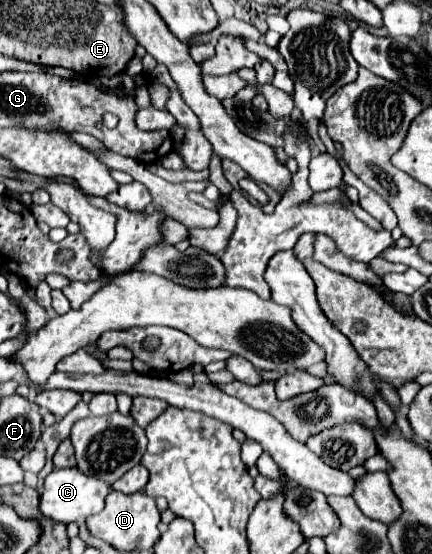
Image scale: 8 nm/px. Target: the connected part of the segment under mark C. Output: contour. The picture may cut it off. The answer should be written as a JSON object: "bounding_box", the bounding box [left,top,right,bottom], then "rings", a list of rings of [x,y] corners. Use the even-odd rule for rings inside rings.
{"bounding_box":[41,468,111,522],"rings":[[[61,468],[53,470],[45,484],[43,484],[43,494],[41,494],[41,512],[49,518],[55,518],[59,522],[81,522],[93,514],[99,514],[105,508],[105,496],[109,494],[111,486],[103,482],[101,478],[89,476],[79,472],[77,468]]]}

